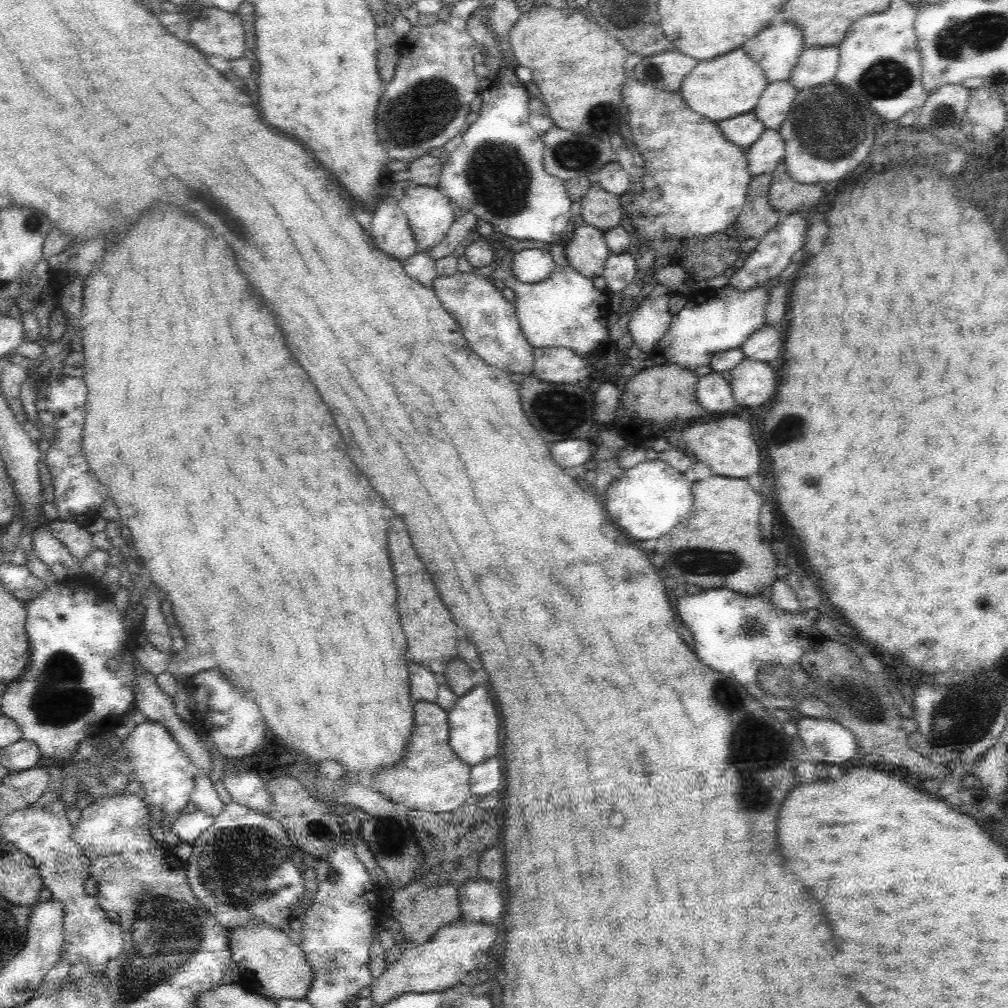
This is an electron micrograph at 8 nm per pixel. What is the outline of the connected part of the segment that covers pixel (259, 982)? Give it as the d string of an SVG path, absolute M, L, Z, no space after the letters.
M252 922L248 926L230 929L229 940L231 964L239 968L240 984L244 990L276 1001L281 998L300 1000L308 994L314 978L312 966L308 963L304 950L300 946L294 946L284 931L263 922Z

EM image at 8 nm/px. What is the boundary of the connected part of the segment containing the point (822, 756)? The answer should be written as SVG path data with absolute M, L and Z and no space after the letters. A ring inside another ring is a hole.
M802 718L796 726L802 738L802 754L816 762L840 764L858 753L855 736L838 722Z

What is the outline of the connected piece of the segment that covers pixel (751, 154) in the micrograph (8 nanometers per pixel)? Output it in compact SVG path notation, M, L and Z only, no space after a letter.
M766 129L747 150L750 174L771 174L784 155L785 142L780 131Z

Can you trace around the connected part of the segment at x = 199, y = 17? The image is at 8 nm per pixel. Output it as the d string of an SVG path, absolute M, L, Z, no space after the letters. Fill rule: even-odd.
M212 6L195 10L190 22L188 40L207 57L220 56L234 60L247 55L244 25L236 13Z

